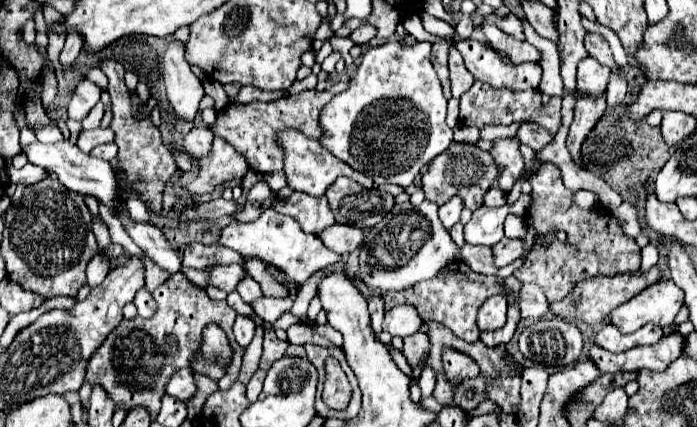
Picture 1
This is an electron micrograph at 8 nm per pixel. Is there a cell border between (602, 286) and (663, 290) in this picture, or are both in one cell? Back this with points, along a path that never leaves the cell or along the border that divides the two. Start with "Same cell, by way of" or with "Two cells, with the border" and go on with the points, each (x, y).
Two cells, with the border (608, 321), (611, 311), (623, 306), (623, 303), (627, 303), (629, 299), (641, 293), (643, 289), (647, 289), (647, 287), (654, 285), (663, 278)

